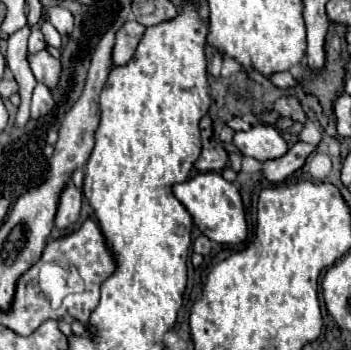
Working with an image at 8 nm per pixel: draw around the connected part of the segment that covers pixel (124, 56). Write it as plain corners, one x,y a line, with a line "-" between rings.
127,21
117,31
117,39
115,39
115,47
113,47
113,63
115,65
125,65
133,57
143,31
145,31
145,27
139,25
137,21

